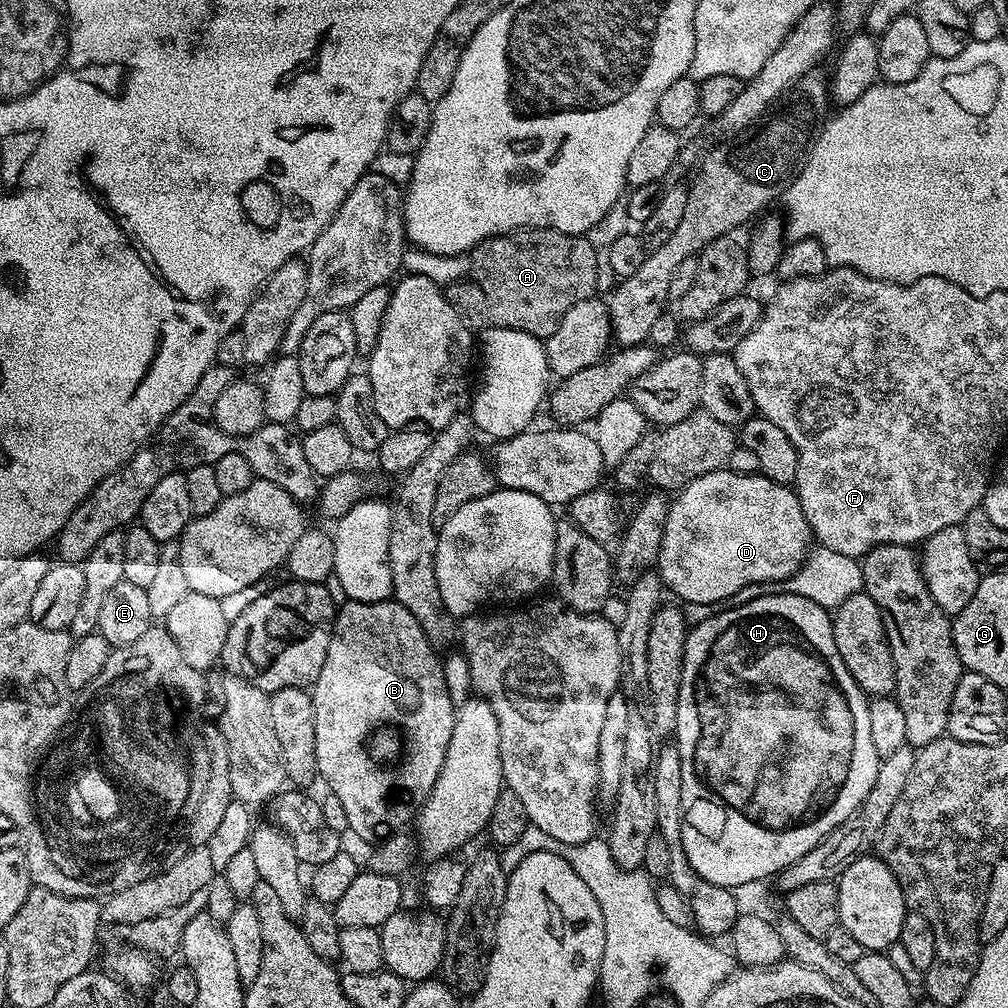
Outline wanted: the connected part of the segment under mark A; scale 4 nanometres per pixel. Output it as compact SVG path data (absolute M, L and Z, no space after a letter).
M526 228L508 232L504 236L491 236L472 249L470 278L482 286L486 298L488 324L497 328L513 328L529 332L531 336L546 338L554 334L558 322L574 306L574 302L593 299L597 295L596 279L602 272L602 260L596 257L596 248L587 235L571 236L555 232L553 228Z

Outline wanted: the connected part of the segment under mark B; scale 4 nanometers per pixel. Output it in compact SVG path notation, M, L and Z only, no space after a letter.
M389 598L378 602L358 602L345 599L336 610L336 621L332 627L330 650L326 650L326 662L322 662L322 671L316 681L310 686L312 701L314 702L314 754L316 755L316 770L319 779L328 783L327 791L342 802L346 810L348 832L356 835L360 840L379 842L386 836L393 836L396 832L407 829L413 823L418 811L417 806L423 804L424 797L430 794L438 774L442 770L442 762L446 762L446 746L450 746L450 734L454 734L457 705L450 698L446 690L446 678L441 657L436 657L437 649L432 641L426 638L422 626L406 610L406 606L396 603Z

